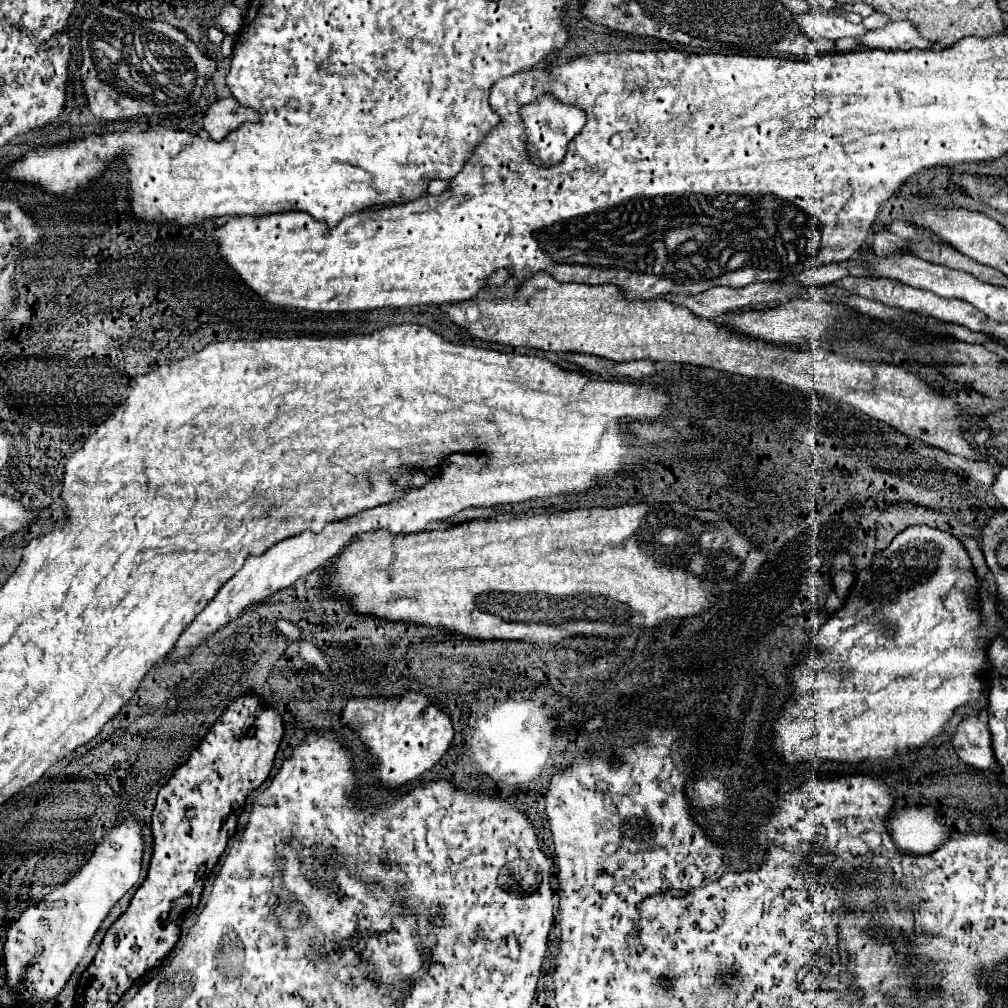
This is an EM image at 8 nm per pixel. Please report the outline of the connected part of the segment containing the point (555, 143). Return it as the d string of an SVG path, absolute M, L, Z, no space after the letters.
M549 94L541 96L539 100L535 100L529 106L523 106L521 118L523 118L527 134L529 134L529 150L545 166L553 166L553 164L561 162L563 156L565 156L565 150L567 150L567 144L585 126L585 112L581 108L575 108L575 106L569 106L569 104L559 104Z

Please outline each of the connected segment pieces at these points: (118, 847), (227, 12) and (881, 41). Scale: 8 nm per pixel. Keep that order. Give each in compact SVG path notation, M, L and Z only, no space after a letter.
M133 816L125 818L95 848L93 856L79 870L79 874L75 874L71 880L67 880L63 886L59 886L51 894L43 896L37 904L31 904L19 916L19 920L15 920L11 924L11 928L7 930L7 940L5 940L5 948L3 948L5 968L7 968L9 986L21 996L23 1002L31 1002L33 998L53 1000L61 992L61 988L65 986L65 982L69 980L69 976L79 966L81 958L85 956L87 946L91 944L91 940L93 940L95 932L99 930L101 922L105 920L107 912L113 908L113 904L119 898L125 896L125 892L129 888L133 888L137 884L139 872L141 872L141 858L143 858L143 840L139 836L139 828L141 826L139 826L137 818L133 818Z
M227 4L219 10L219 14L213 16L213 24L225 34L237 34L243 26L243 12L237 6Z
M909 20L891 22L879 30L867 30L863 36L857 36L859 46L881 48L881 50L911 50L911 48L929 48L931 42L921 38L917 28Z

